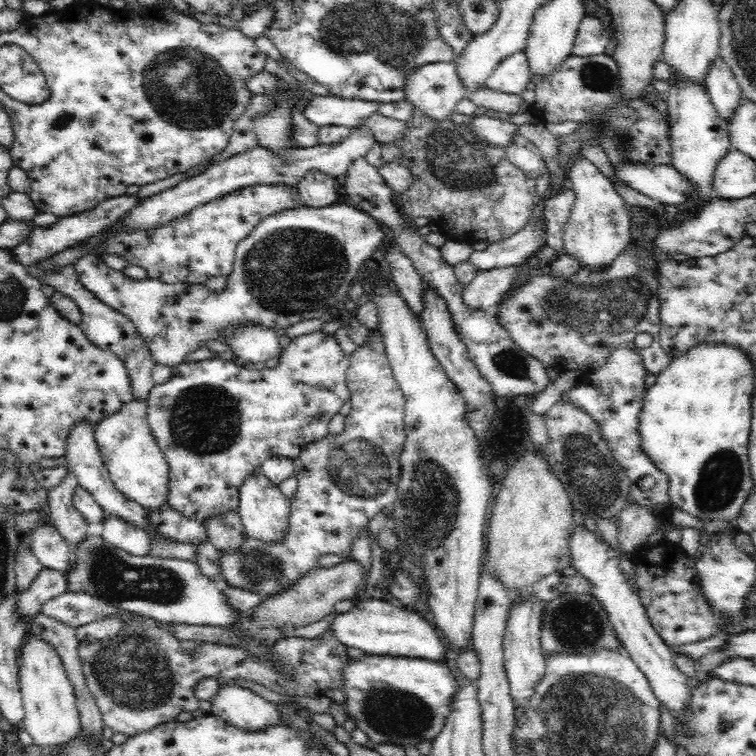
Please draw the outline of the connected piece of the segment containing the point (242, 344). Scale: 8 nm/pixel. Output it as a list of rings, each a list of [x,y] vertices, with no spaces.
[[[242,326],[236,336],[225,342],[241,363],[261,366],[283,353],[275,330],[260,326]]]

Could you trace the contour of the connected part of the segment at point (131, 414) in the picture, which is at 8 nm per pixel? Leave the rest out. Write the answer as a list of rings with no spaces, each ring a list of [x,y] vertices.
[[[132,399],[110,416],[104,416],[93,427],[101,458],[114,487],[128,500],[144,508],[167,506],[168,463],[147,423],[147,404]]]

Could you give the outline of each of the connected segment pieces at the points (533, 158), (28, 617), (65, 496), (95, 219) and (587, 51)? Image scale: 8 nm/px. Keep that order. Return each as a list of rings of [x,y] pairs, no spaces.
[[[518,130],[512,134],[512,140],[502,150],[505,157],[516,165],[516,168],[525,172],[532,179],[538,178],[540,174],[547,171],[546,163],[538,147],[524,138]]]
[[[42,568],[27,590],[16,592],[16,606],[12,613],[24,621],[24,627],[29,630],[31,622],[43,613],[45,604],[67,591],[67,583],[61,571]]]
[[[70,471],[58,486],[48,491],[49,516],[52,516],[52,524],[64,537],[68,548],[83,541],[88,534],[86,519],[72,505],[72,492],[76,484],[79,484],[78,479]]]
[[[120,194],[112,197],[111,199],[105,200],[96,206],[96,208],[91,208],[90,210],[72,215],[66,216],[58,219],[58,222],[55,222],[54,225],[44,228],[43,226],[38,226],[36,224],[30,223],[30,234],[24,238],[24,242],[12,246],[12,248],[6,249],[18,263],[24,265],[25,267],[38,262],[44,258],[76,244],[76,242],[81,242],[98,234],[105,229],[108,229],[120,216],[124,216],[126,210],[132,210],[134,204],[138,204],[140,199],[136,197],[129,196],[126,194]]]
[[[585,14],[572,42],[570,55],[584,57],[604,54],[605,45],[609,39],[609,32],[599,17]]]

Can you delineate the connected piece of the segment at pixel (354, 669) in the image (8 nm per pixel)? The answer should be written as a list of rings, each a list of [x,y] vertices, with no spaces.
[[[366,654],[359,660],[352,659],[343,668],[343,679],[343,691],[347,698],[344,706],[346,713],[356,720],[356,726],[371,738],[374,746],[378,742],[389,742],[410,748],[422,740],[433,740],[444,728],[451,714],[451,704],[459,691],[459,682],[450,664],[408,657]]]

